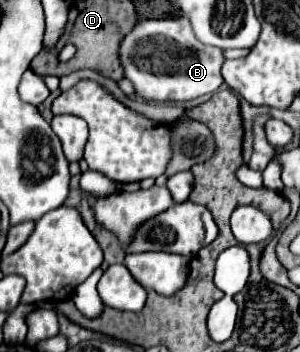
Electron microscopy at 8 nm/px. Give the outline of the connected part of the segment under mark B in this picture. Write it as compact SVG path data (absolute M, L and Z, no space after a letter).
M185 17L141 19L119 43L119 63L125 79L135 87L135 95L147 101L191 101L205 93L215 93L223 83L223 51L201 45L191 35Z

